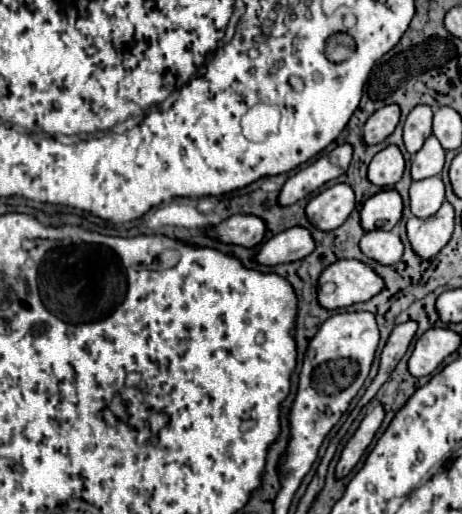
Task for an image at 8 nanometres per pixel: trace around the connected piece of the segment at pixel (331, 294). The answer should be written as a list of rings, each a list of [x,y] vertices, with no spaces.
[[[339,260],[331,264],[319,278],[319,302],[323,302],[325,308],[347,308],[357,302],[367,302],[369,298],[377,296],[385,288],[383,278],[365,262],[359,260]]]

